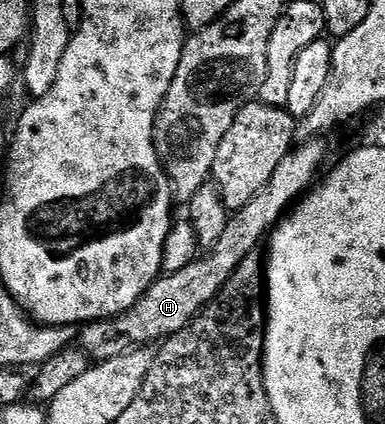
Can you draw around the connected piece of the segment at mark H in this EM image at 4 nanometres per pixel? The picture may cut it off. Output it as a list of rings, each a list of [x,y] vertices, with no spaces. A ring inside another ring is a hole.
[[[322,138],[303,139],[302,145],[299,143],[284,158],[284,162],[276,166],[276,174],[272,174],[268,186],[264,186],[264,190],[260,190],[260,194],[256,194],[256,198],[252,198],[248,206],[237,209],[231,215],[228,226],[224,226],[224,235],[220,242],[216,242],[216,246],[205,255],[195,258],[191,264],[184,266],[184,270],[159,276],[158,281],[138,299],[136,306],[132,306],[124,314],[113,316],[111,320],[99,320],[85,325],[80,332],[81,351],[94,362],[120,358],[139,346],[161,342],[188,327],[195,316],[213,302],[228,278],[232,278],[240,262],[251,256],[255,251],[254,247],[261,240],[263,243],[267,239],[268,233],[283,219],[287,209],[315,183],[314,175],[326,160],[324,141]]]

